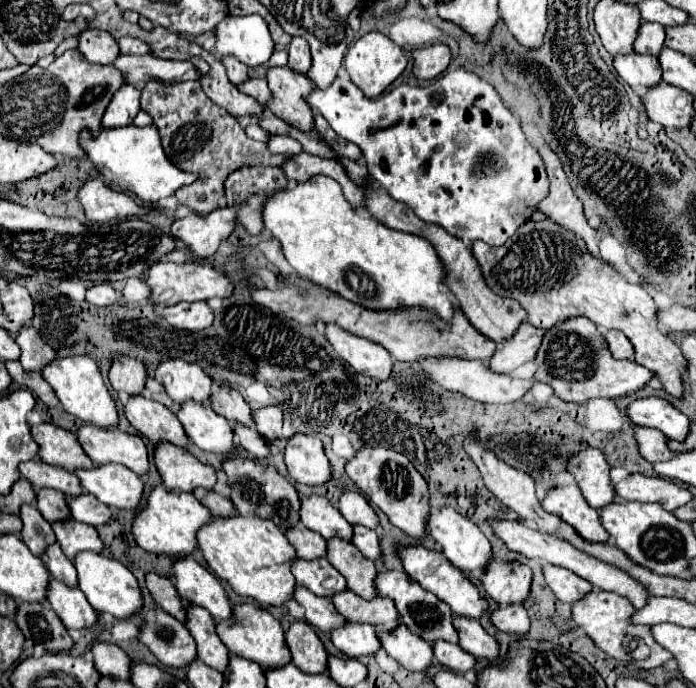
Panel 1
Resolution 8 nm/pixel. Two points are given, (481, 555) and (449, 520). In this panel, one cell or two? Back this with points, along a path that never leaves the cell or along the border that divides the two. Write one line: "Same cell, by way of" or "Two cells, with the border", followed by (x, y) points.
Same cell, by way of (476, 560), (460, 538)

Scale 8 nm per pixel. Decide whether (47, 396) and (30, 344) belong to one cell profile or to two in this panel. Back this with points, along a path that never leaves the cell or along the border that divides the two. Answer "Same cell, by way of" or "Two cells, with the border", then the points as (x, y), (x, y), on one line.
Two cells, with the border (19, 360), (25, 371), (32, 372), (34, 374), (41, 374)

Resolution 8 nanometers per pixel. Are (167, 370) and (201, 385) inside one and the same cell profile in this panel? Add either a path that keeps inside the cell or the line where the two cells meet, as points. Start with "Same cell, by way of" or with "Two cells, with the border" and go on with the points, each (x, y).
Same cell, by way of (175, 374)

